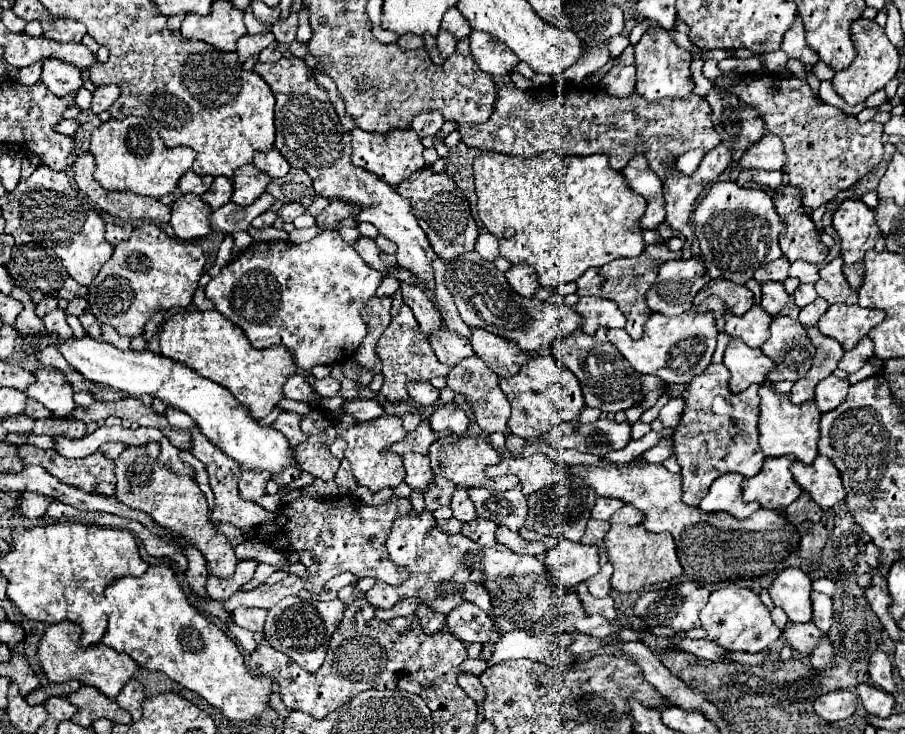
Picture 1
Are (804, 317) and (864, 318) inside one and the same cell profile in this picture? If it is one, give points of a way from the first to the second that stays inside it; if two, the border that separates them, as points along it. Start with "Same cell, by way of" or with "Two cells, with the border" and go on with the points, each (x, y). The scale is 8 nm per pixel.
Two cells, with the border (817, 327), (819, 320), (821, 319), (821, 316), (823, 316), (823, 314), (827, 312), (830, 305)

